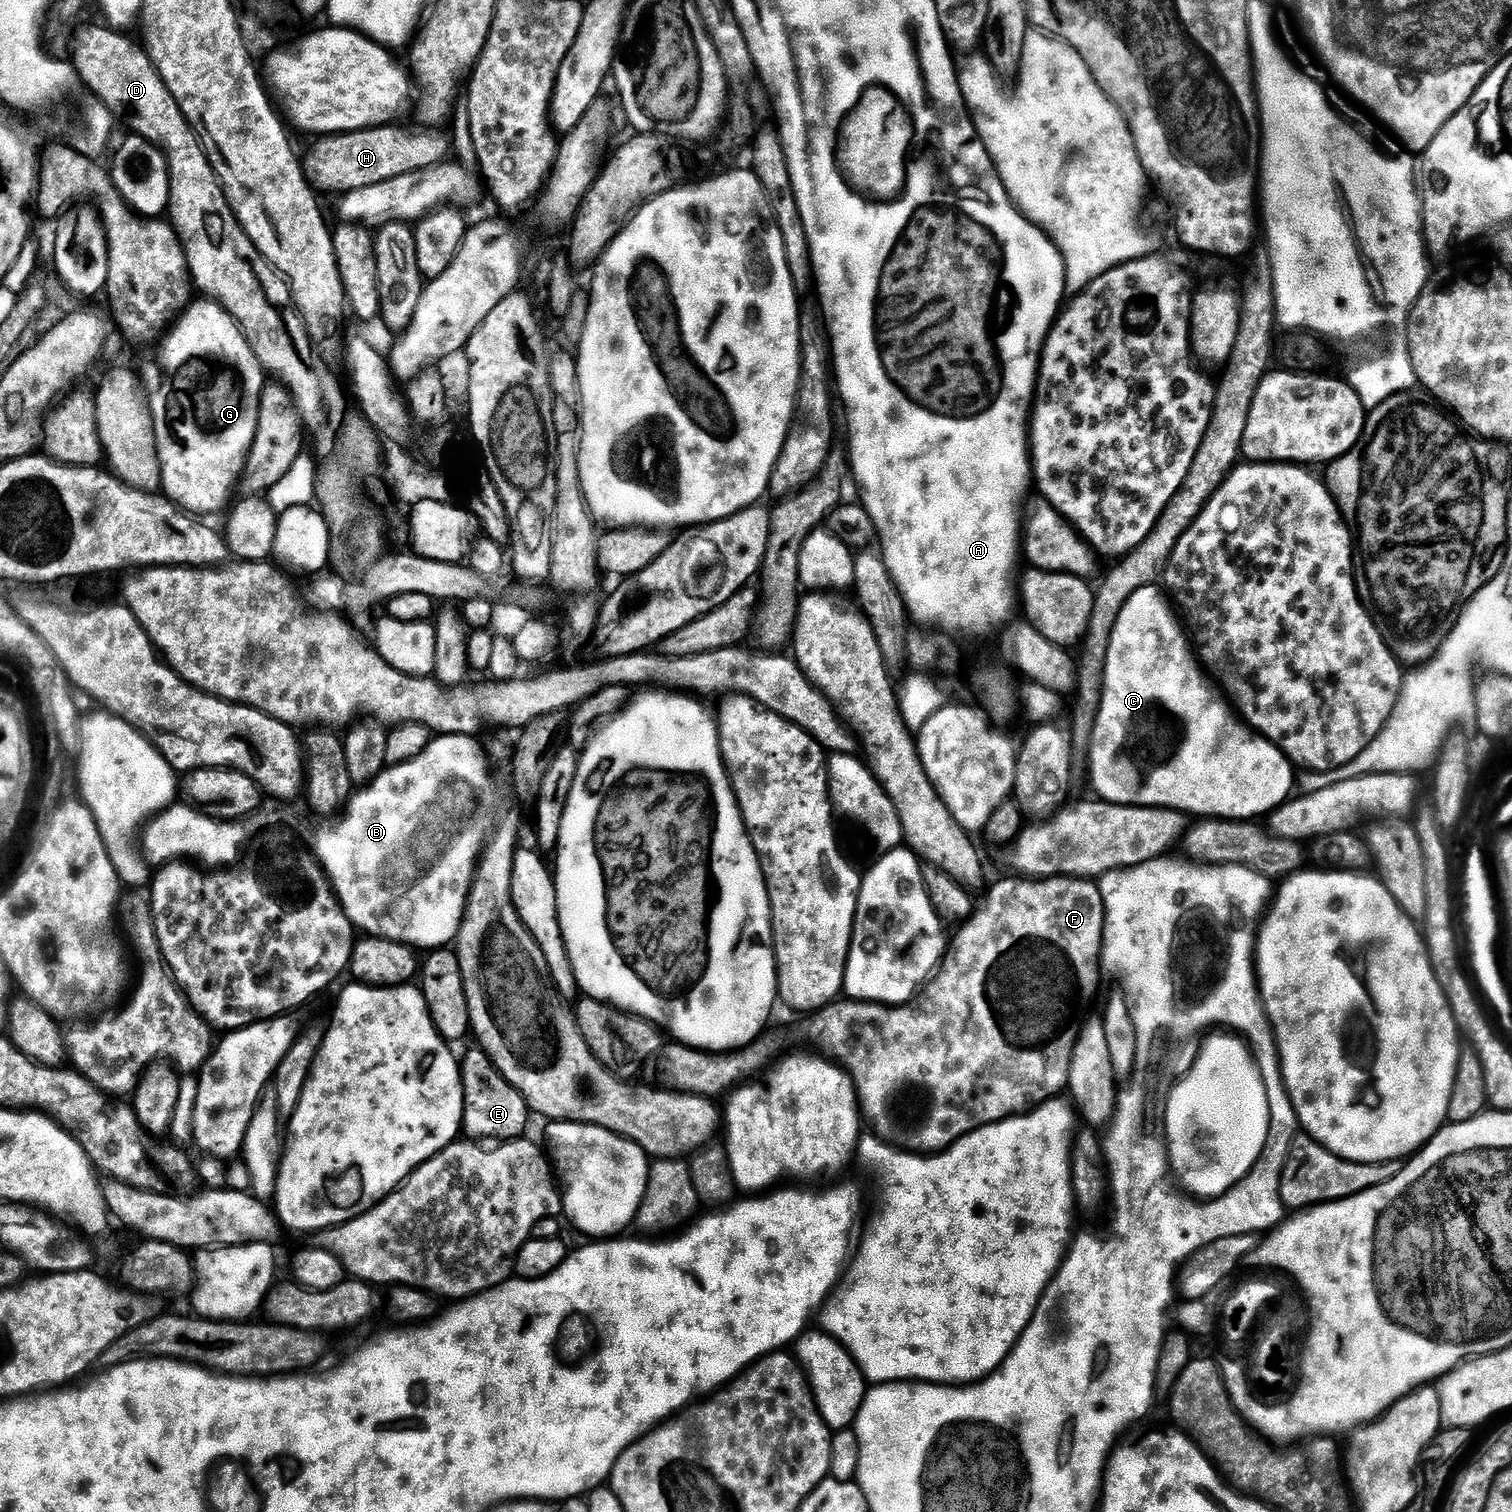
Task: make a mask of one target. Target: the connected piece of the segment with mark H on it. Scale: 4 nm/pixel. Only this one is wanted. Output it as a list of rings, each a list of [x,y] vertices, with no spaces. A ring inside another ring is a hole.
[[[397,126],[360,128],[357,132],[324,134],[305,156],[302,156],[304,177],[317,193],[343,194],[362,190],[366,186],[378,186],[390,178],[398,178],[411,172],[425,172],[436,164],[445,163],[450,156],[449,137],[440,130],[402,132]]]

